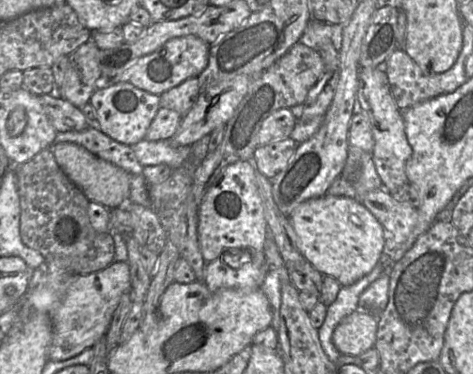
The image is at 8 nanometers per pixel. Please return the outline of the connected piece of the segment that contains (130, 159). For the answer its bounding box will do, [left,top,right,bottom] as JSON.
[53,126,143,175]

